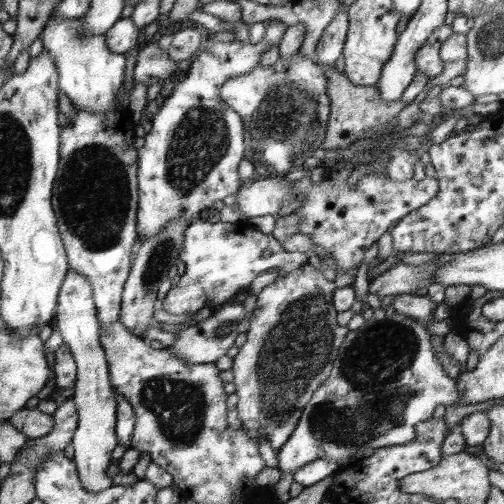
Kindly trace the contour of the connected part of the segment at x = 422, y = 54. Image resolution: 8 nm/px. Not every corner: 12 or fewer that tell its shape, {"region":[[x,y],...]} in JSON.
{"region":[[444,23],[418,48],[416,73],[431,78],[441,73],[444,63],[440,45],[452,33]]}

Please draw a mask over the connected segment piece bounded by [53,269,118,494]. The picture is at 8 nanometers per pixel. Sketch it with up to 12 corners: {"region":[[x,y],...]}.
{"region":[[86,276],[60,291],[56,324],[78,365],[71,440],[83,488],[106,474],[118,404]]}

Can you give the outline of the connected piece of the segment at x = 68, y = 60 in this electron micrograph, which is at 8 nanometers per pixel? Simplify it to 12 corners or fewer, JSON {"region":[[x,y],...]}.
{"region":[[50,17],[40,39],[60,90],[90,111],[111,109],[124,53],[81,20]]}

